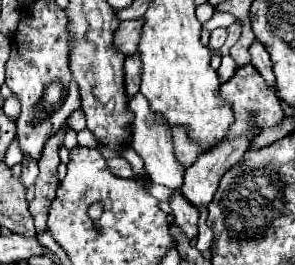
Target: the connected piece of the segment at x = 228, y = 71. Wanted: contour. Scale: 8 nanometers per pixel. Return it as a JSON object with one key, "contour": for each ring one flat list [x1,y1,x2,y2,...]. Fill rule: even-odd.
{"contour":[[223,57,223,63,221,63,221,67,219,67,219,79,221,79,221,83,227,83,233,75,235,75,235,69,237,69,237,65,235,65,235,61,231,59,231,57]]}

